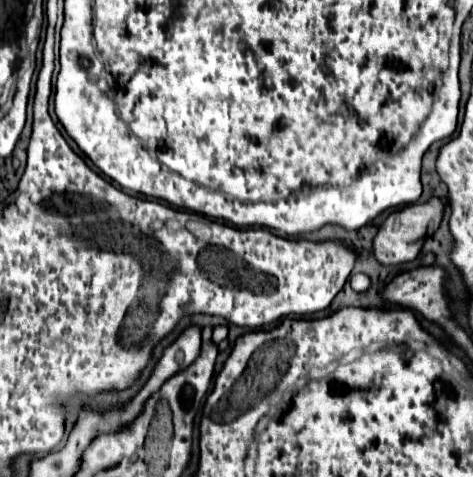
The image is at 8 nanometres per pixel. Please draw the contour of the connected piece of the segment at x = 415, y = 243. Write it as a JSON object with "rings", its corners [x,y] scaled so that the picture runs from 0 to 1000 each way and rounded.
{"rings":[[[913,413],[909,421],[901,426],[879,426],[879,430],[863,430],[846,442],[833,442],[820,451],[820,459],[808,468],[795,501],[791,501],[791,535],[795,543],[808,551],[808,556],[846,556],[846,551],[863,551],[863,547],[875,547],[901,505],[901,493],[905,493],[905,472],[909,463],[918,459],[922,476],[934,459],[934,447],[939,447],[939,430],[943,430],[943,417],[926,417],[926,413]]]}

